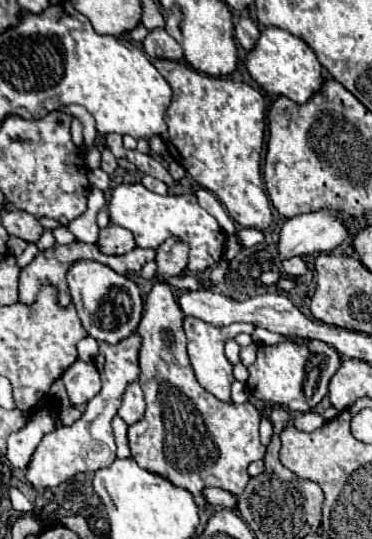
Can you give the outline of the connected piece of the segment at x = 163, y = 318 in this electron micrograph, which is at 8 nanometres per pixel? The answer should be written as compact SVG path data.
M156 282L152 286L152 292L148 294L144 314L138 326L138 334L142 338L140 346L140 378L138 384L142 386L144 398L146 398L146 414L136 424L128 426L128 442L132 450L132 458L144 468L154 474L160 474L174 482L176 486L188 488L198 506L204 508L206 500L202 498L204 486L218 486L222 490L228 490L232 494L242 494L242 490L248 484L248 464L254 460L260 460L266 452L266 446L260 440L260 412L254 404L224 404L216 396L208 394L198 380L194 378L194 370L190 366L188 354L186 354L186 334L184 334L184 314L174 300L170 286L164 282Z

